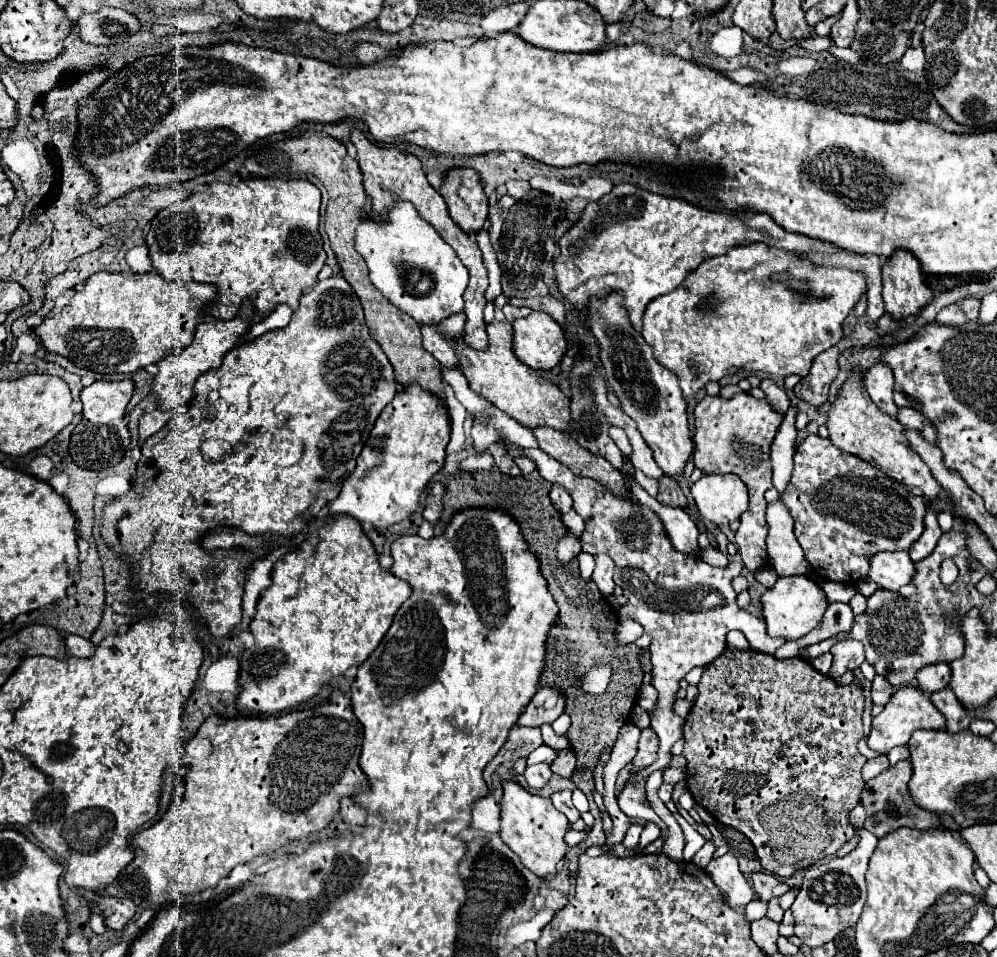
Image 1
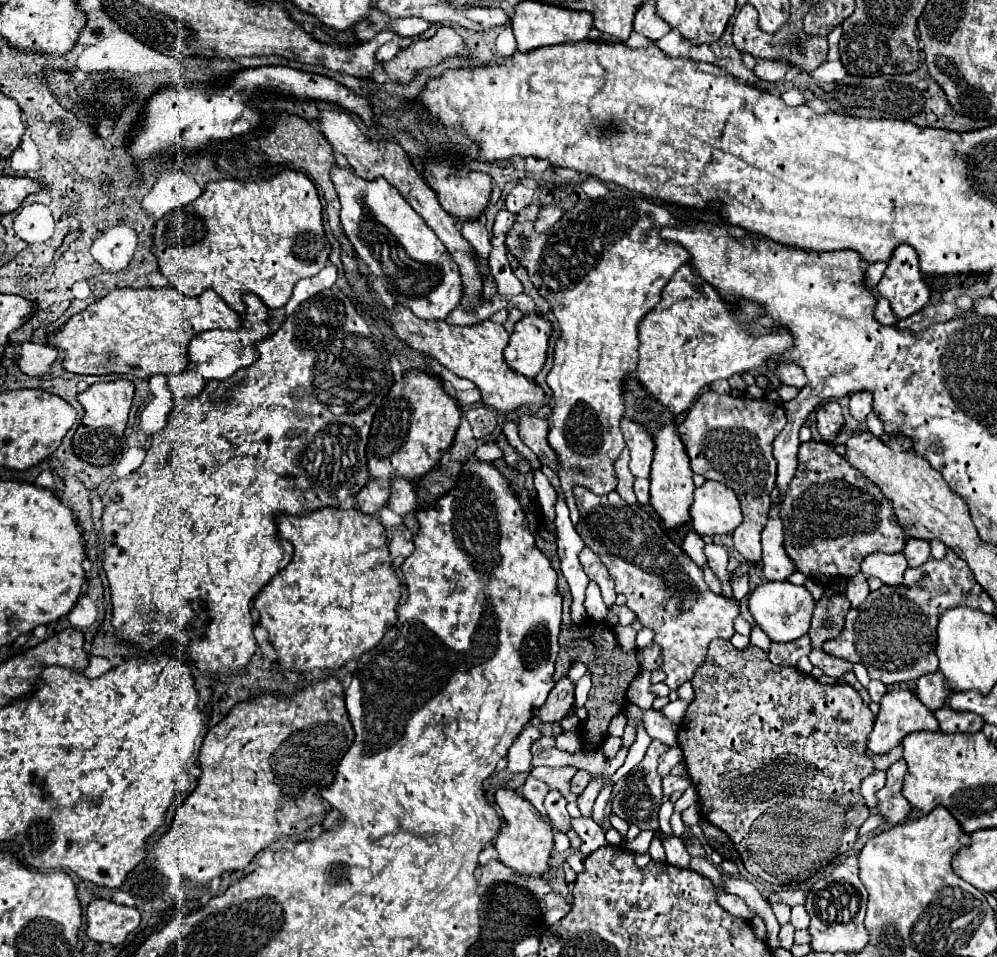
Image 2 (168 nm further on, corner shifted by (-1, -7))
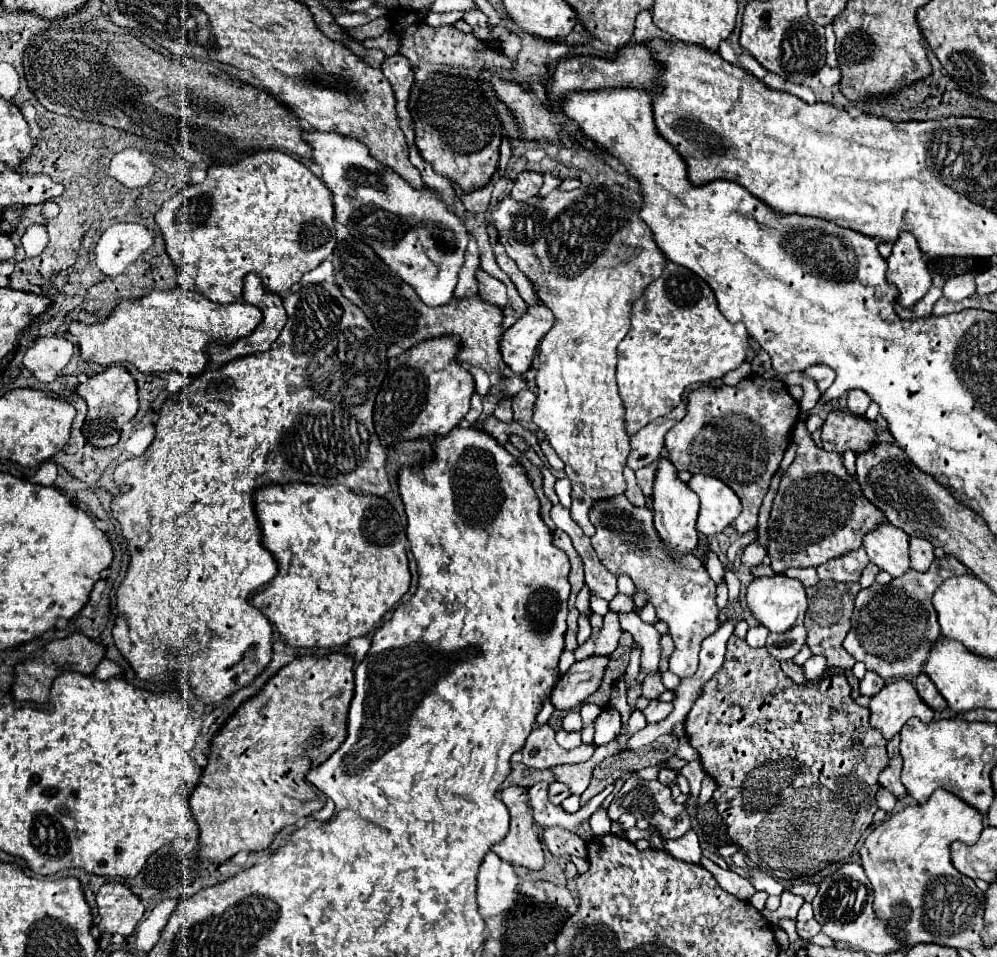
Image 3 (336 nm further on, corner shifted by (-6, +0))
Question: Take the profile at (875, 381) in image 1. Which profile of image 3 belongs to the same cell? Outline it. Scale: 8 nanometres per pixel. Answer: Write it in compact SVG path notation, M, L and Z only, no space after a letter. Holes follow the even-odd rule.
M853 389L853 391L847 393L847 409L849 409L853 415L865 415L869 403L871 403L871 399L869 399L867 393L861 391L861 389Z

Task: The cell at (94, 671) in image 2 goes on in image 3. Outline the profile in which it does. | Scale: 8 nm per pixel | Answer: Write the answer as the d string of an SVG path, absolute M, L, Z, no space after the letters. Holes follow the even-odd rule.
M103 659L95 669L95 677L101 681L111 679L111 677L119 677L119 675L121 675L121 667L109 659Z

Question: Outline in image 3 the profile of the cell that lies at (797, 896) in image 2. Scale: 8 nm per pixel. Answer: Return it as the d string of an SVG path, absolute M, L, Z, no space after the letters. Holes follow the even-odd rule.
M801 883L801 885L795 885L795 887L789 887L789 891L801 895L805 901L811 903L813 897L817 895L817 885L813 885L813 883Z

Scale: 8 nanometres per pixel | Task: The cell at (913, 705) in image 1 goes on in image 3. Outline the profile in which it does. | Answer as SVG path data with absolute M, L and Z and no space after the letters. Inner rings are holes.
M897 679L885 685L879 693L871 697L869 703L869 725L883 733L885 739L891 739L901 731L907 719L917 717L925 723L933 719L933 711L917 697L913 685L905 679Z

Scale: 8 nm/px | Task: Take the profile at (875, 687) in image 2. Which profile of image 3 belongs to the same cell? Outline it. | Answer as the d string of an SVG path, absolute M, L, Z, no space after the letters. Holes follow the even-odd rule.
M865 673L865 677L859 681L859 691L861 695L873 697L873 693L877 693L885 683L881 681L881 677L877 677L877 673Z

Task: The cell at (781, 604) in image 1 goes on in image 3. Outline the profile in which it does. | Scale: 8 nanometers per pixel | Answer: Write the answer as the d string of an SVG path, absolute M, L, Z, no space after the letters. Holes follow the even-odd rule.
M773 575L773 577L757 577L747 587L747 607L753 613L753 617L767 627L773 633L785 633L787 629L801 625L805 611L807 611L807 597L805 587L797 579L789 579L785 575Z

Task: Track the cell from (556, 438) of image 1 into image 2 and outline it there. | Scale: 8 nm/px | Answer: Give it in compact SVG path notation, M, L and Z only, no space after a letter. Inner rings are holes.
M524 414L518 422L518 432L520 432L522 442L536 452L536 456L540 458L542 464L546 464L548 468L558 472L560 462L558 462L558 456L548 442L548 430L550 430L548 420L534 416L534 414Z

